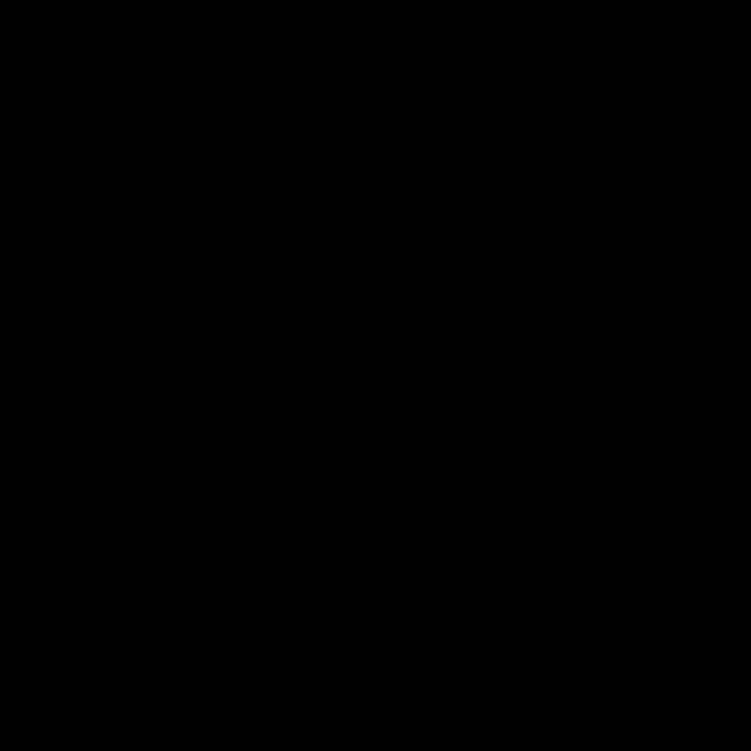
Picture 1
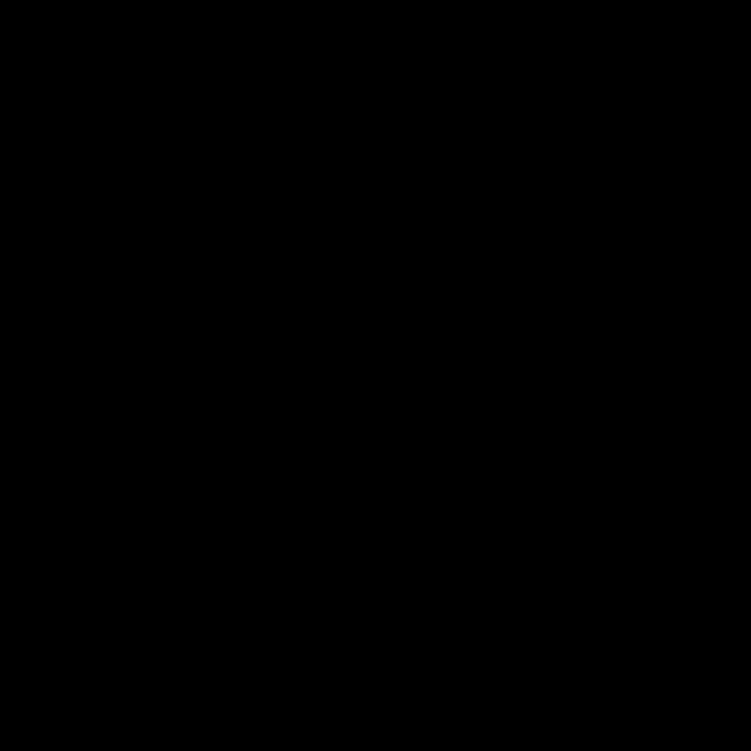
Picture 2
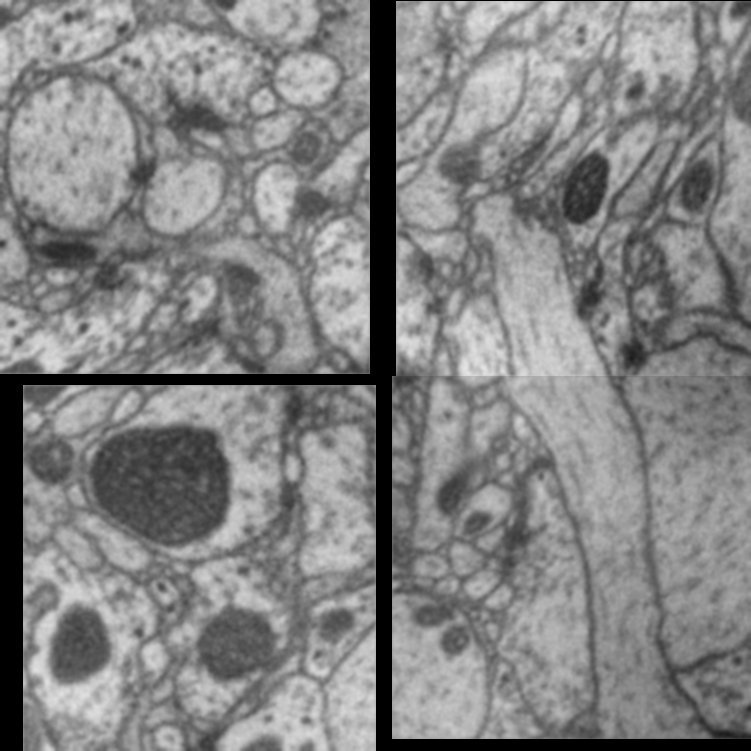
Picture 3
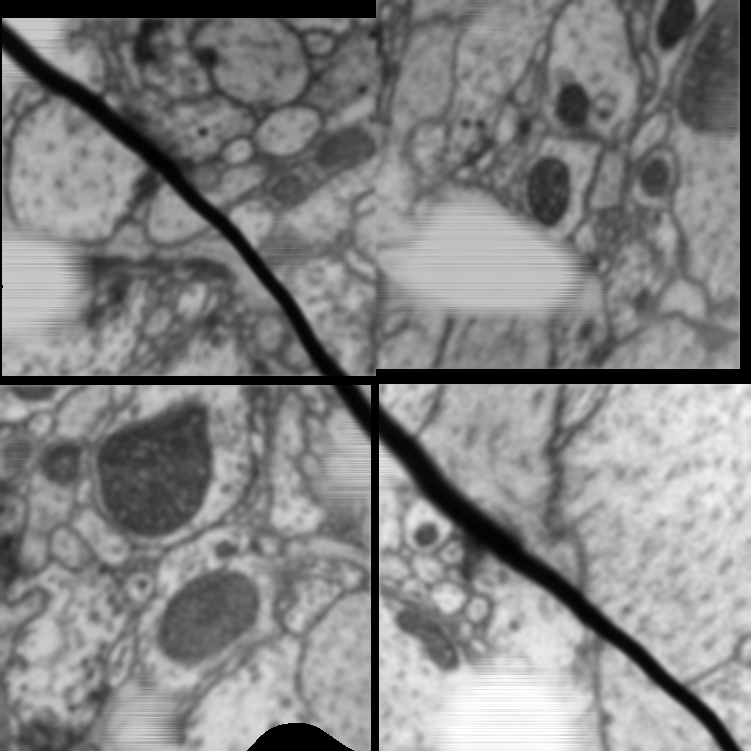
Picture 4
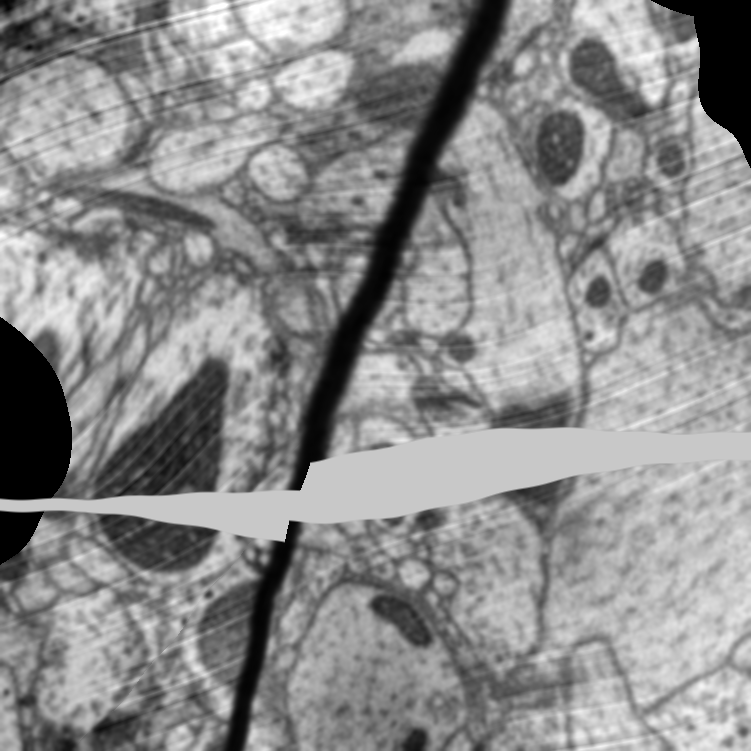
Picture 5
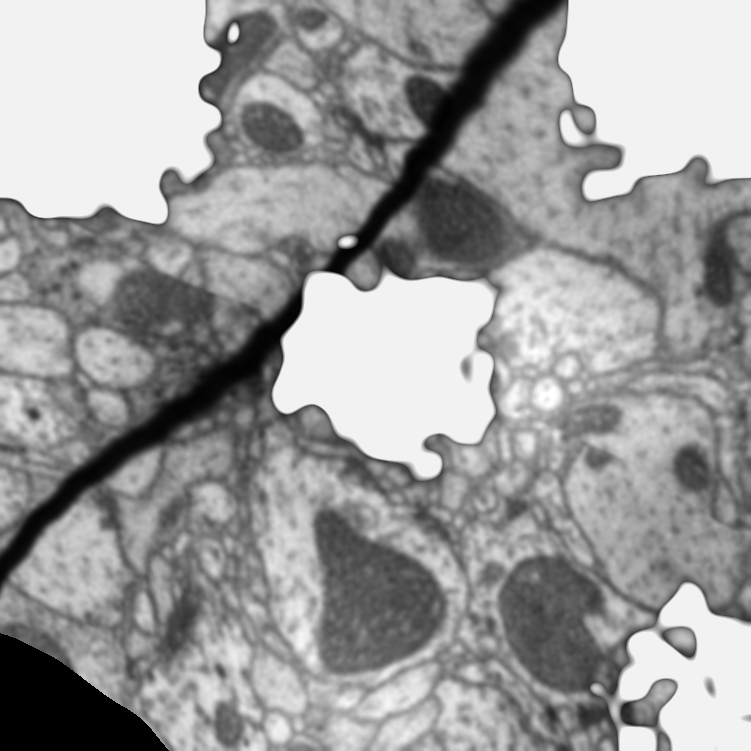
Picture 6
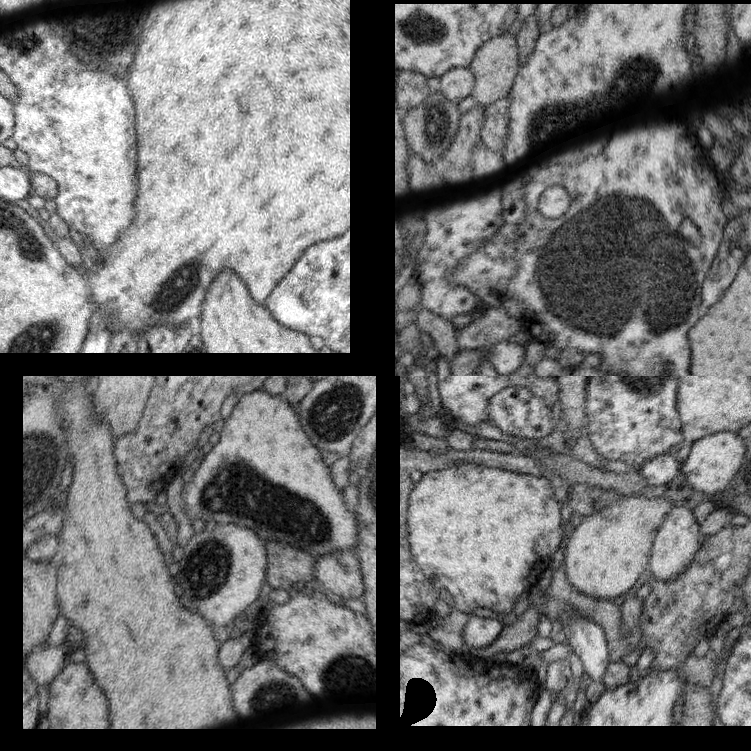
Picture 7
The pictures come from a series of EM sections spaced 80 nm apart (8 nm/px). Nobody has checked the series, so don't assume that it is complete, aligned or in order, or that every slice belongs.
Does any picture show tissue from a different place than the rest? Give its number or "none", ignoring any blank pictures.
none

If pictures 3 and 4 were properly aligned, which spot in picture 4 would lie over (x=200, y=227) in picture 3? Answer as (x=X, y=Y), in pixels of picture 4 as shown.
(x=199, y=235)

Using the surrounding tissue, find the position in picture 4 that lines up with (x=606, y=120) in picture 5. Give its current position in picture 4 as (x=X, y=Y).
(x=589, y=156)

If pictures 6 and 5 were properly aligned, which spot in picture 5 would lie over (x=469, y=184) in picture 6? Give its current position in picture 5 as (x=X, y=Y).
(x=583, y=399)

